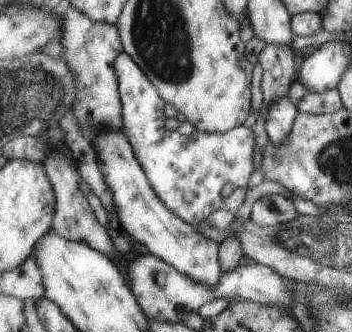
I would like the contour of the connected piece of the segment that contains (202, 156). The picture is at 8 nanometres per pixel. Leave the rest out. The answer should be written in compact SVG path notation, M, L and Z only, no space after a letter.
M123 51L120 53L120 56L116 61L116 72L117 72L117 81L119 82L119 89L121 94L121 99L123 100L123 131L125 135L131 141L131 145L133 145L133 149L135 150L137 159L141 162L141 167L145 170L153 189L157 192L157 195L163 199L163 203L177 215L183 219L183 221L187 221L187 223L192 223L194 226L198 226L201 224L213 211L217 209L223 208L223 197L222 191L225 185L229 185L229 183L233 183L235 187L245 187L249 181L251 181L251 175L253 175L253 171L255 171L255 159L253 159L253 155L255 155L255 133L253 133L253 129L248 129L245 125L237 126L228 132L202 132L199 130L195 130L193 135L184 136L179 133L177 130L167 129L165 127L165 120L168 118L166 115L166 101L161 94L159 93L158 87L153 85L153 82L149 79L148 74L144 72L144 69L141 69L140 65L137 65L136 61L133 61L133 58L129 53Z

